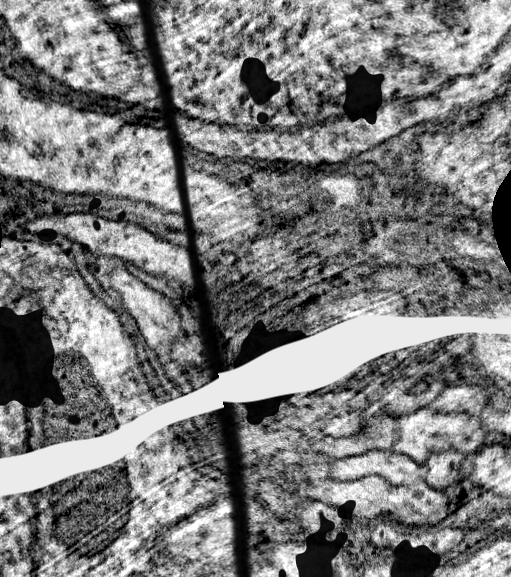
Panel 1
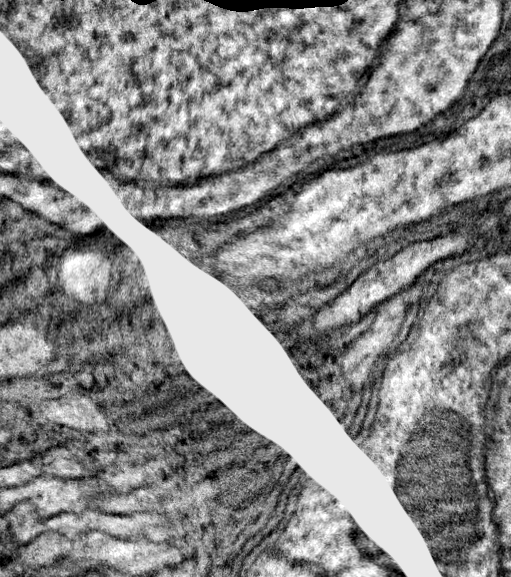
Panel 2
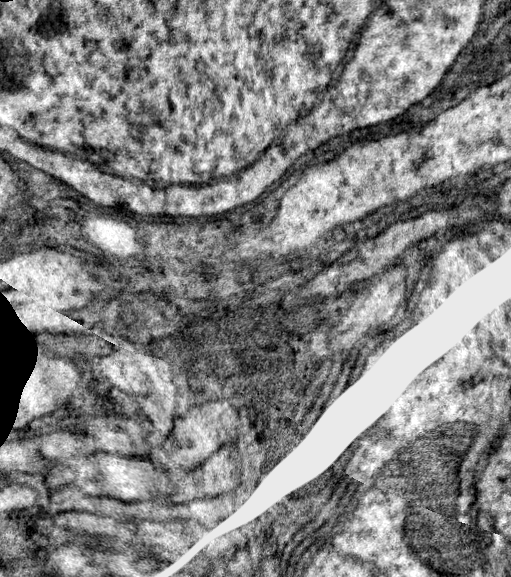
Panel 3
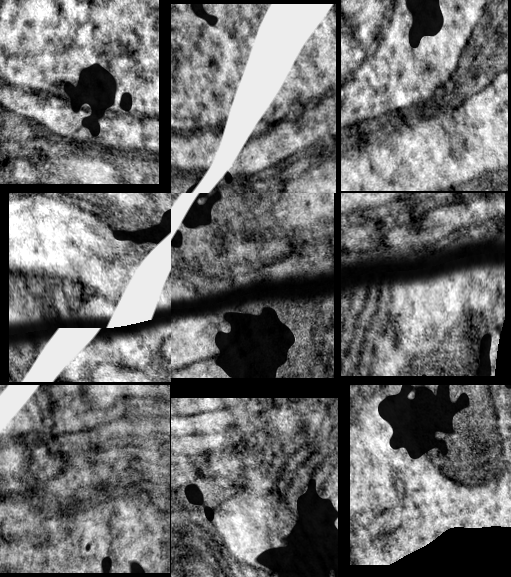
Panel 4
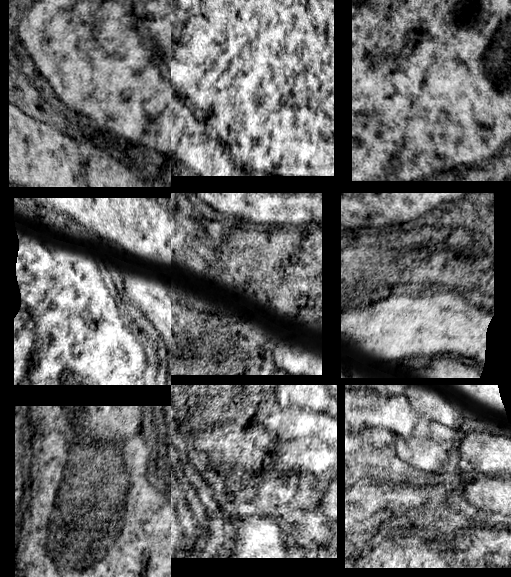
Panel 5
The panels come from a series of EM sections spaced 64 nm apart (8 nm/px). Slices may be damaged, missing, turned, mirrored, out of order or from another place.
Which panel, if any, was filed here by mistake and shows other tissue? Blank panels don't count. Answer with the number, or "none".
none

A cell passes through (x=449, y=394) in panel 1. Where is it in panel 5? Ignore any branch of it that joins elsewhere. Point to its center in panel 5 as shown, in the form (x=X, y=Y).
(x=430, y=403)

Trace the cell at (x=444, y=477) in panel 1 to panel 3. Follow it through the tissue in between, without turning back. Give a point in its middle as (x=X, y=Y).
(x=65, y=496)

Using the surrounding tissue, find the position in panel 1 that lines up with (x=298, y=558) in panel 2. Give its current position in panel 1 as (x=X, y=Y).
(x=180, y=513)

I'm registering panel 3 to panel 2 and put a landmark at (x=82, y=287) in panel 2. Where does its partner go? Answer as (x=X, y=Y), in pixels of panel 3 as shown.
(x=106, y=241)

